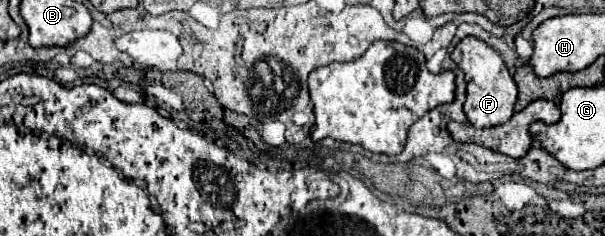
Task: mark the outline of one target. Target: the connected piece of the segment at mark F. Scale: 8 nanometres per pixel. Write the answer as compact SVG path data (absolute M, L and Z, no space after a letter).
M464 37L456 45L452 53L452 61L466 73L468 95L464 103L464 113L468 117L468 123L472 123L474 127L494 127L494 125L506 123L514 113L514 103L518 99L518 87L512 75L508 73L500 53L496 53L490 45L486 45L484 41L476 37Z

